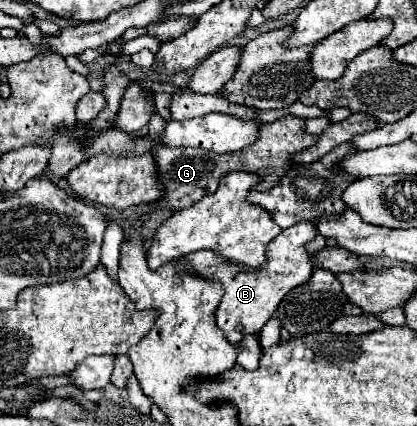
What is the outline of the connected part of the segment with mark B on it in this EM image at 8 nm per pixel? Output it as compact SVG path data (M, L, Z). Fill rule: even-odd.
M300 221L292 227L288 227L286 231L282 231L276 237L276 239L282 239L282 251L274 249L268 255L268 261L266 261L266 265L262 265L262 269L244 269L244 267L232 265L212 251L190 253L186 257L180 257L176 263L186 273L194 273L194 275L200 275L210 281L216 279L224 285L224 299L216 309L216 325L224 331L228 341L238 343L246 335L260 333L260 329L266 325L266 321L274 315L274 311L276 311L278 303L284 299L284 295L290 289L294 289L296 285L302 285L310 279L314 267L310 263L308 251L304 249L304 243L314 239L316 233L318 231L316 231L314 223L310 223L310 221Z

